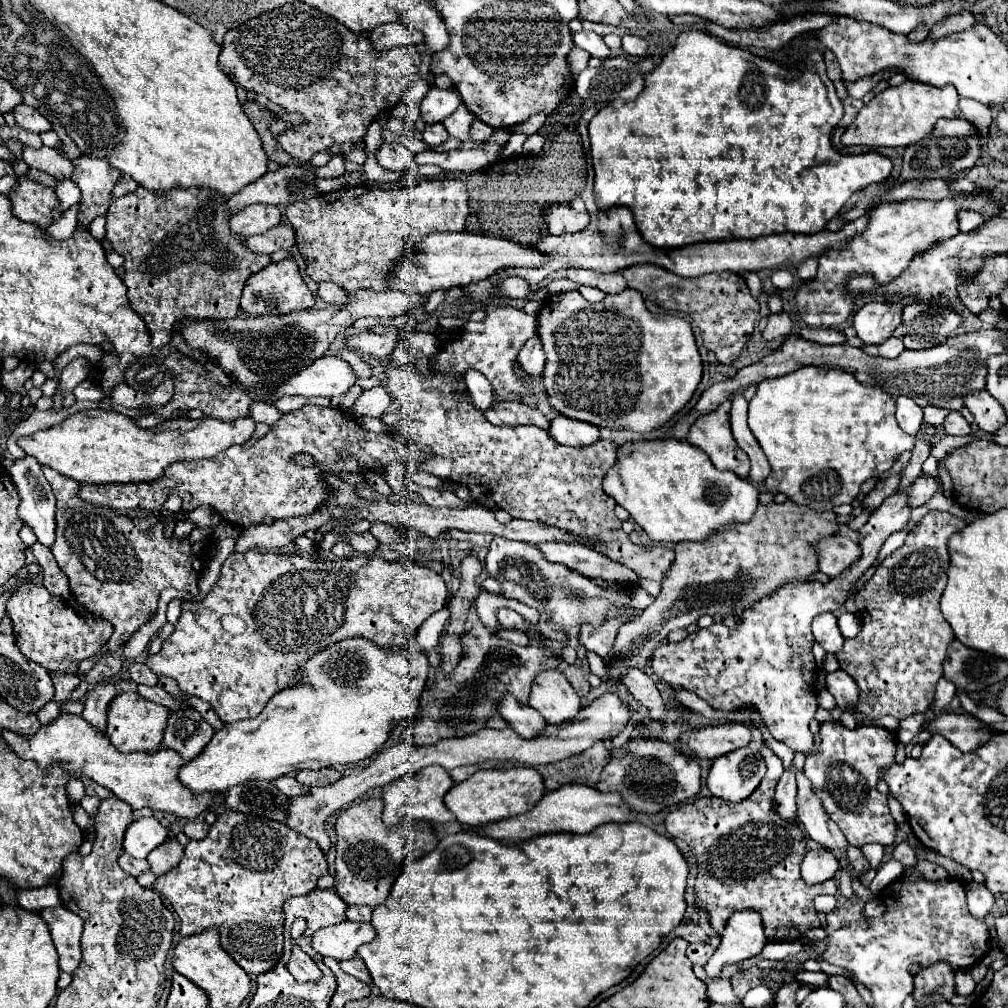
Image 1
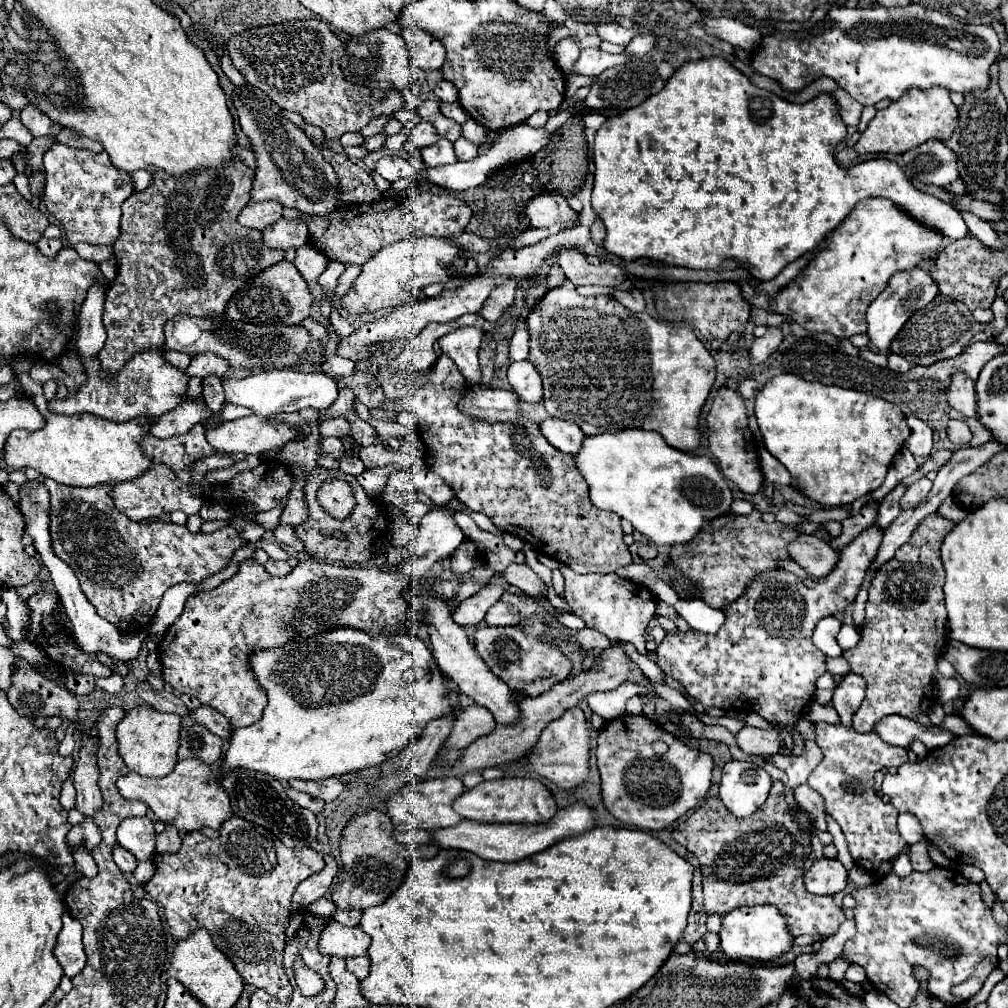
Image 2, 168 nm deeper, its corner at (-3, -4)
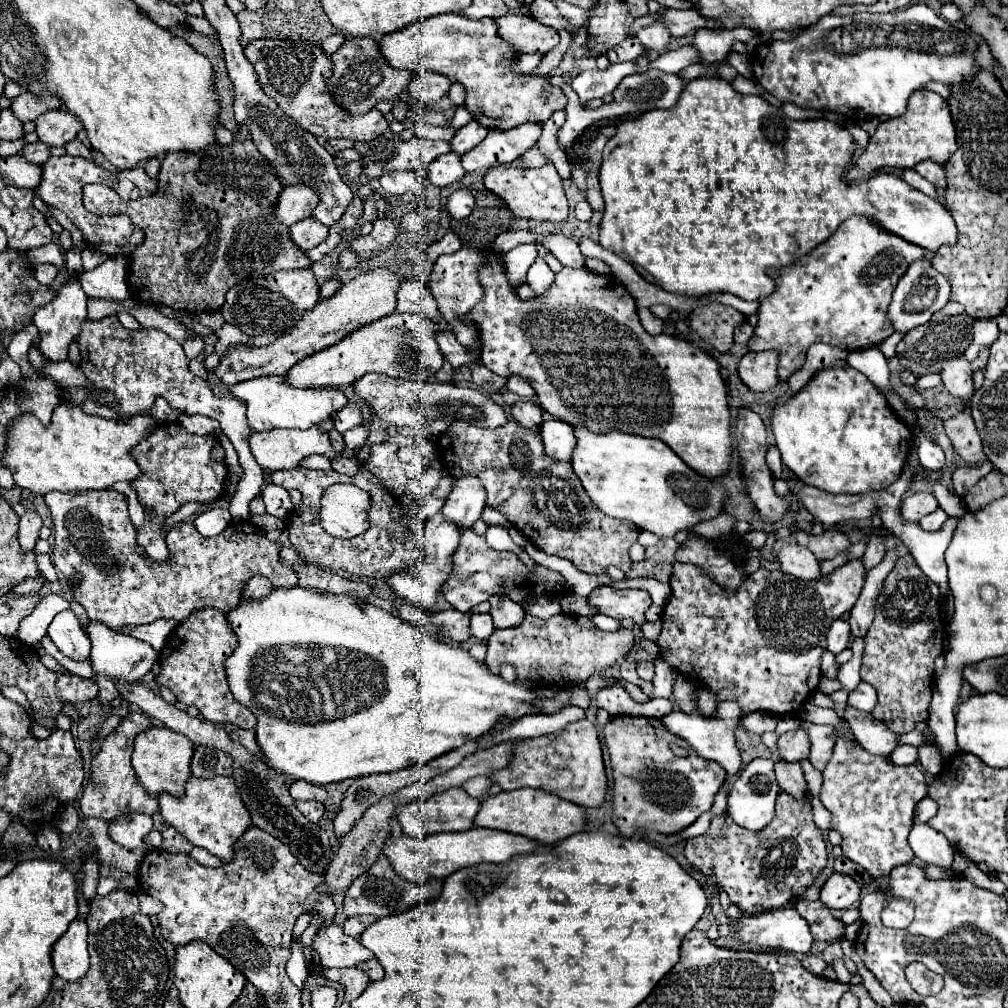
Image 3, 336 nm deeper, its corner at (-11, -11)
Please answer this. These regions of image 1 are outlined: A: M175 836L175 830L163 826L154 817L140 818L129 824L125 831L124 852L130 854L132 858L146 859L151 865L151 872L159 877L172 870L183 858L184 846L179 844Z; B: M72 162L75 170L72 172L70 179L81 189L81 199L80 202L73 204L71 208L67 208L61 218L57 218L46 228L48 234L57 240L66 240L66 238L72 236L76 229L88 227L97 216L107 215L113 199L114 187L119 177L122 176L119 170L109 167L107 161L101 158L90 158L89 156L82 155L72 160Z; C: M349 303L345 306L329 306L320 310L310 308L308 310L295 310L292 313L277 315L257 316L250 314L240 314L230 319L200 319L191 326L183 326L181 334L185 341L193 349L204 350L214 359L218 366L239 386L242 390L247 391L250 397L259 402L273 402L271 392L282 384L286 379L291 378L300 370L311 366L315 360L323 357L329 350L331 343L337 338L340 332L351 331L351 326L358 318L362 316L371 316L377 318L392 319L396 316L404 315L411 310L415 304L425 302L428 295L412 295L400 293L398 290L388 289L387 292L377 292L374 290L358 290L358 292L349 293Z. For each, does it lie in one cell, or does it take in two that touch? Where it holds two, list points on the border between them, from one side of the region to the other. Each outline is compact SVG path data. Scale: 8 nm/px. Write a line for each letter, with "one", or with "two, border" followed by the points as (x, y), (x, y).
A: two, border (174, 834), (157, 845), (146, 856), (146, 859)
B: two, border (80, 202), (76, 221), (78, 227)
C: one

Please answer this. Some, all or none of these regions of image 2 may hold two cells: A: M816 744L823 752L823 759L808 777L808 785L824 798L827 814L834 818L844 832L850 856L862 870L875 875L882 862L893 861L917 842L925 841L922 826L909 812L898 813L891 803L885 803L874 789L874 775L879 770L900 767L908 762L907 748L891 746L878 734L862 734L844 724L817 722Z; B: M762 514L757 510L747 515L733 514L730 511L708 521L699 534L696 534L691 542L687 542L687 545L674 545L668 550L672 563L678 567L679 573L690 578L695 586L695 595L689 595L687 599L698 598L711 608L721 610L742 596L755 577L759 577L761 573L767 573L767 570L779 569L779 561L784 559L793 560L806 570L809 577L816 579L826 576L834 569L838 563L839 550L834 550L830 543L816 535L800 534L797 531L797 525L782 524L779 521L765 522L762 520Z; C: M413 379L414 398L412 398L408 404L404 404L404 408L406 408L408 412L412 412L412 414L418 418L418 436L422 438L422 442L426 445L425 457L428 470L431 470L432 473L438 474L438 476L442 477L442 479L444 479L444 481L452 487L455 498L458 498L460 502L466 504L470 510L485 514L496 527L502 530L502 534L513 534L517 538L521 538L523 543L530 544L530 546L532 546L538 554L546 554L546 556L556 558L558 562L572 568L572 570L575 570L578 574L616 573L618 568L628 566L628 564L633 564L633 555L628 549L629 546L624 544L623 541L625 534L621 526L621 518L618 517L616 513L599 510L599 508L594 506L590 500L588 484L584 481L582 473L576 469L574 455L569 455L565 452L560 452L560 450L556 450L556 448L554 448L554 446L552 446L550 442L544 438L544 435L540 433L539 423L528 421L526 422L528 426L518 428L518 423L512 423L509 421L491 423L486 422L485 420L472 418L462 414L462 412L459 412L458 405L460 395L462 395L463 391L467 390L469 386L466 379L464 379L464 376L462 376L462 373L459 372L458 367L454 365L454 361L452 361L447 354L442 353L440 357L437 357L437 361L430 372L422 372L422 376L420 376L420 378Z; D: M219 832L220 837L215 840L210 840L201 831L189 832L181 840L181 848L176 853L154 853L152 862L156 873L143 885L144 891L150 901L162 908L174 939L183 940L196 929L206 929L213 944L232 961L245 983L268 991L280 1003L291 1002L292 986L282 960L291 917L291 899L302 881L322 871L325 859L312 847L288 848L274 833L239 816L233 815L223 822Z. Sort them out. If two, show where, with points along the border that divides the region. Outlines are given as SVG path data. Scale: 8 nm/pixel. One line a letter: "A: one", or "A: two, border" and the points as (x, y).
A: two, border (899, 813), (896, 819), (896, 826), (899, 834), (908, 846)
B: two, border (799, 533), (786, 547), (786, 553), (789, 558)
C: one
D: one

